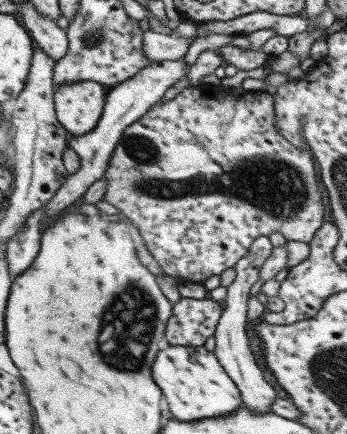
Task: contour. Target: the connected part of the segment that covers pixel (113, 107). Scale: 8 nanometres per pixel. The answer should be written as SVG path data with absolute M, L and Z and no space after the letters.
M184 58L181 60L150 61L150 63L143 68L143 70L140 70L133 78L118 84L114 88L107 89L105 105L98 127L93 128L93 130L91 130L89 134L85 134L85 136L72 136L71 140L69 140L69 147L78 154L81 166L75 174L69 176L69 179L67 179L65 184L63 184L63 186L56 192L56 195L47 204L45 204L46 211L41 219L40 228L42 222L49 222L50 218L55 218L55 216L57 216L59 212L63 212L67 206L71 206L71 204L77 202L93 182L97 182L97 180L100 180L103 175L105 175L111 155L113 154L113 151L115 151L115 147L117 147L117 143L119 143L121 136L124 135L124 130L127 129L134 121L143 117L145 112L149 111L155 103L161 101L163 94L165 94L173 84L175 84L182 76L188 74L188 69L185 67L183 59Z

